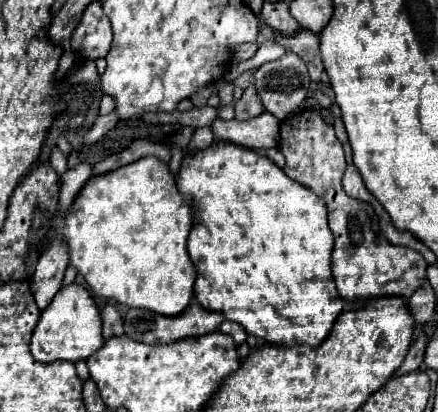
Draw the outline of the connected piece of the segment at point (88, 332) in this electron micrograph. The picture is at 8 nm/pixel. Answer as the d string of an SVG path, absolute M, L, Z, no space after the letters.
M68 285L62 287L50 305L42 311L40 321L32 333L30 341L30 353L36 361L52 363L52 361L80 361L88 359L96 349L100 349L104 343L102 339L102 323L100 323L100 311L90 295L88 289L82 285Z

